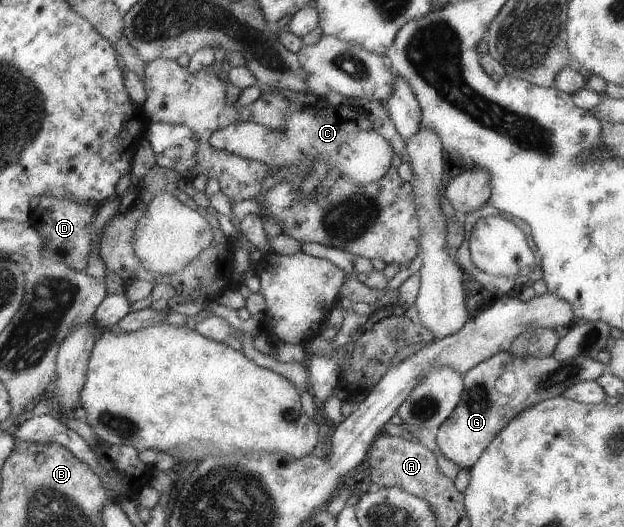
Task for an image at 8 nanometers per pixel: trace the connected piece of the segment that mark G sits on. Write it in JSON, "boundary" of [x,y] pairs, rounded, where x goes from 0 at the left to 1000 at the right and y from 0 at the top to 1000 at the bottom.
{"boundary":[[[798,662],[788,677],[763,689],[740,710],[737,759],[696,820],[705,863],[724,873],[737,890],[753,890],[764,880],[766,867],[771,867],[792,829],[840,776],[899,751],[907,738],[929,723],[957,719],[968,698],[965,689],[933,677],[933,672],[920,681],[893,685],[883,676],[830,676],[811,662]]]}

